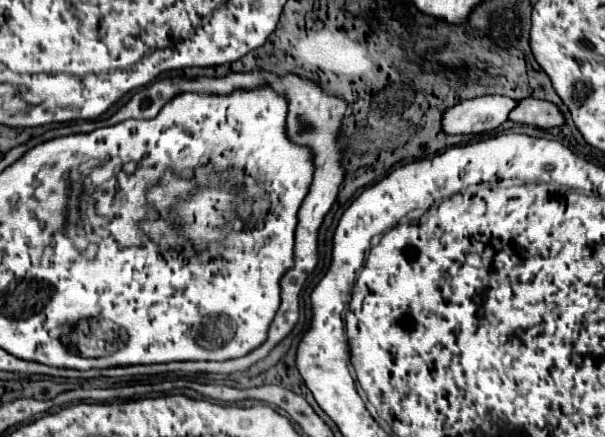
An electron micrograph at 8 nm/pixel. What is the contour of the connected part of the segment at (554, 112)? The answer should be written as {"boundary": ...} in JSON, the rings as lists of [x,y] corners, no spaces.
{"boundary":[[[540,99],[518,101],[518,107],[510,113],[510,119],[518,121],[518,123],[542,127],[542,129],[558,127],[558,125],[564,123],[562,111],[554,103],[540,101]]]}

